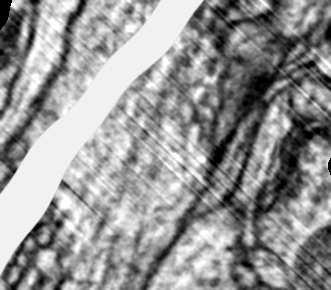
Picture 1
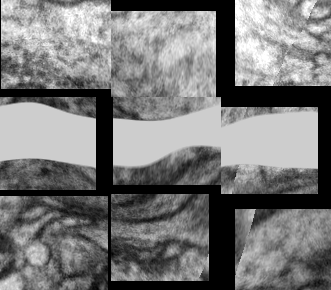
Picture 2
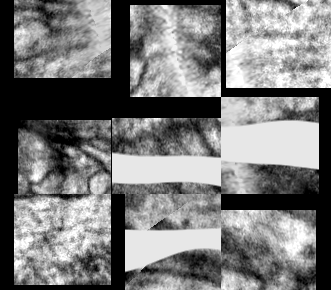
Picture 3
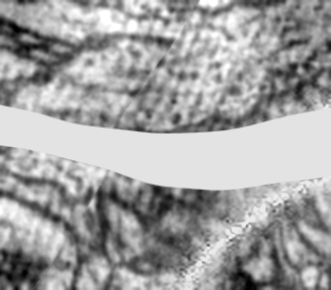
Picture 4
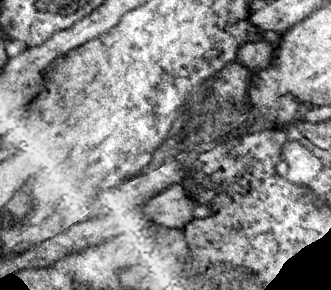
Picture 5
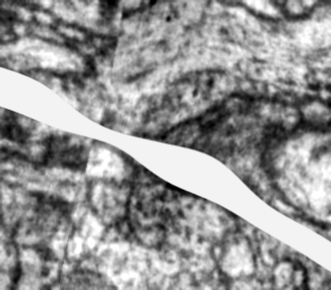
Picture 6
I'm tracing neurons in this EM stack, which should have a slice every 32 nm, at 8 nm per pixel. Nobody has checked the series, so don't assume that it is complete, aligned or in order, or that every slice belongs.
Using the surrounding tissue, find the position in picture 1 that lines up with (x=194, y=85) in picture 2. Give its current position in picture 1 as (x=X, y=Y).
(x=141, y=169)

